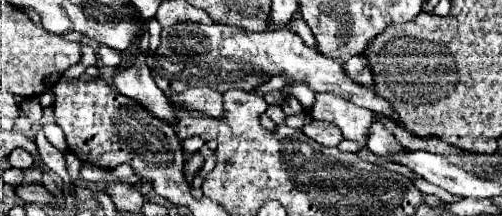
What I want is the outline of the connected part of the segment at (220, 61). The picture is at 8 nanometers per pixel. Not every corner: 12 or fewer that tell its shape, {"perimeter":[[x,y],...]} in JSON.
{"perimeter":[[177,22],[147,66],[163,92],[251,92],[281,76],[391,106],[289,28]]}

